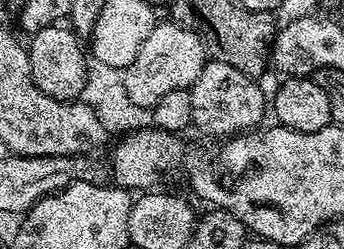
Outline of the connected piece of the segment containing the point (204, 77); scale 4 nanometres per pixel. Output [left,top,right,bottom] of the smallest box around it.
[190,60,266,140]

